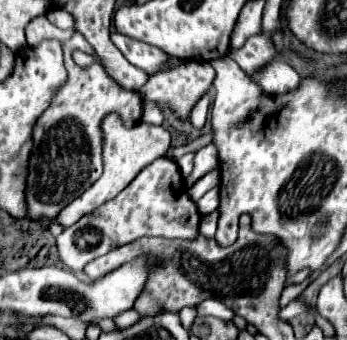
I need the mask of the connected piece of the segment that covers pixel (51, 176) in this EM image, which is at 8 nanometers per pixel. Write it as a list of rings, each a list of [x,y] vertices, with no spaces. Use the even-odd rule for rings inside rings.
[[[74,32],[74,36],[62,44],[62,50],[68,78],[32,128],[32,150],[26,178],[28,216],[46,216],[50,222],[56,220],[58,212],[66,208],[66,204],[82,196],[102,176],[102,120],[108,114],[118,114],[126,126],[134,126],[142,116],[140,94],[118,86],[100,62],[88,68],[78,68],[70,60],[72,50],[82,50],[94,56],[94,50],[80,32]]]

